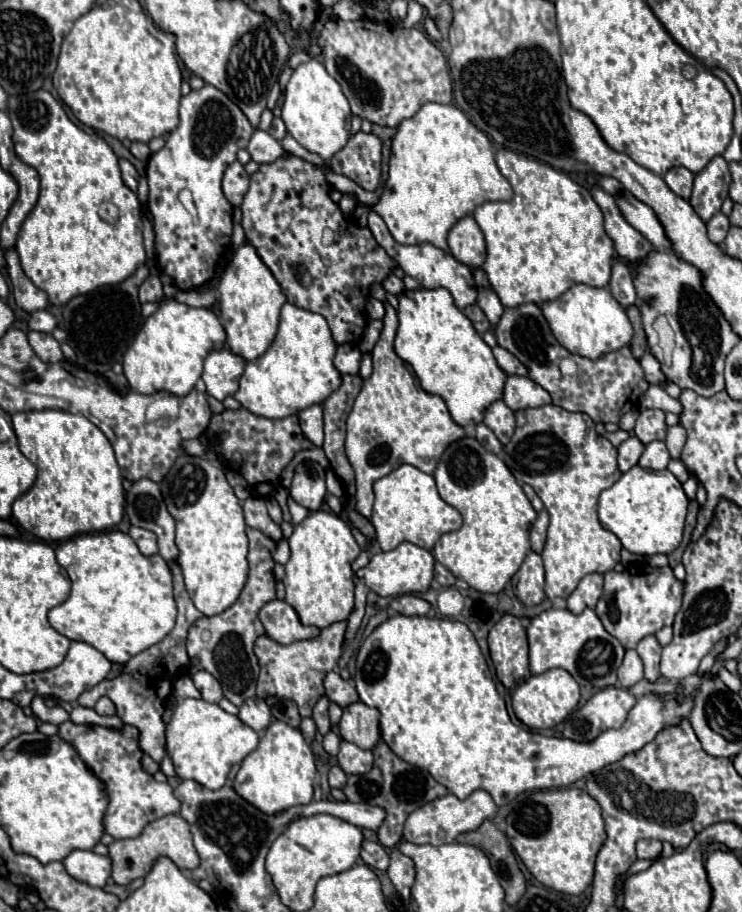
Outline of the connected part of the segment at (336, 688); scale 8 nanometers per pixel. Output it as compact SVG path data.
M335 671L327 673L327 677L325 677L325 691L327 691L327 697L333 703L337 703L341 709L345 709L347 705L359 701L359 695L357 695L355 687L349 681L343 681L339 677L339 673L335 673Z

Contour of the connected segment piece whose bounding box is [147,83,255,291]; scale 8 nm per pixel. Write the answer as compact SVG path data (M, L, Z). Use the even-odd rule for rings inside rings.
M209 83L181 97L179 115L181 115L179 127L167 135L165 147L149 157L147 181L149 181L149 209L153 213L159 269L173 279L177 289L189 291L189 289L201 287L215 275L215 263L231 243L231 229L233 229L231 209L233 207L221 191L221 179L223 179L225 167L237 159L237 151L241 147L247 147L255 129L251 127L245 113L223 91L219 91L217 87ZM181 189L189 189L193 193L197 214L187 213L185 207L179 203L177 195Z

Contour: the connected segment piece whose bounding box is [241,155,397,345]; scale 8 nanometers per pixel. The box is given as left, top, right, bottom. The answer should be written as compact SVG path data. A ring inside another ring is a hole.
M283 155L273 163L261 165L259 171L251 175L249 191L241 203L241 225L245 229L247 243L255 247L261 261L269 267L269 271L281 285L287 301L301 309L323 315L337 343L355 345L357 341L361 341L365 331L363 305L367 303L371 285L375 281L383 281L389 273L393 273L397 263L385 253L381 245L377 245L375 239L371 241L371 249L367 249L367 233L371 231L367 227L355 227L353 223L347 225L339 205L331 199L329 189L331 185L327 183L325 171L321 167L307 163L305 159L295 155ZM325 229L331 229L335 233L335 239L329 245L321 243Z

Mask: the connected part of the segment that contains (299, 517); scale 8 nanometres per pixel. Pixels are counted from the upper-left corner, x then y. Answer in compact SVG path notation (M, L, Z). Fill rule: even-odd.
M287 497L287 507L289 507L289 513L291 513L291 517L293 517L293 525L297 525L297 523L301 523L307 515L309 515L309 511L303 507L303 505L297 505L291 497Z

